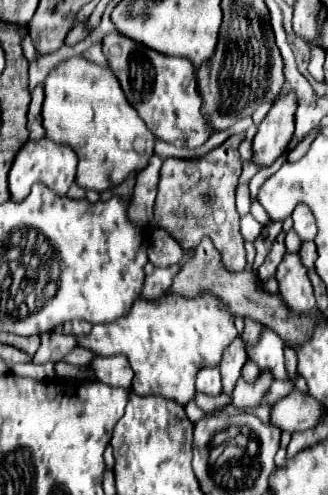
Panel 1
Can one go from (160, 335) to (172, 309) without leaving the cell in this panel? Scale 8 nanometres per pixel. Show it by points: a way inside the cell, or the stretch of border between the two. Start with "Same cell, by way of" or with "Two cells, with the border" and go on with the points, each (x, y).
Same cell, by way of (164, 322)

